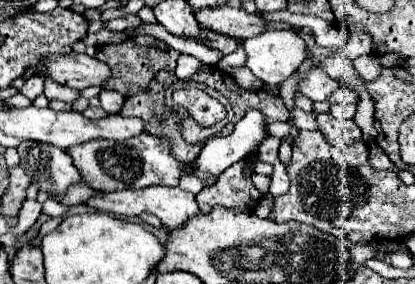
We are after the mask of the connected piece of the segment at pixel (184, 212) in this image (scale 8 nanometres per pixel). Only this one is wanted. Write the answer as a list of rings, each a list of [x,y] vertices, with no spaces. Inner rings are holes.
[[[151,186],[151,188],[141,188],[141,190],[119,190],[119,192],[99,192],[97,196],[91,196],[87,206],[103,212],[113,212],[113,214],[123,214],[123,216],[139,216],[141,212],[155,214],[163,226],[167,228],[177,228],[185,224],[189,218],[199,214],[195,196],[191,192],[185,192],[181,188],[169,188],[169,186]]]

